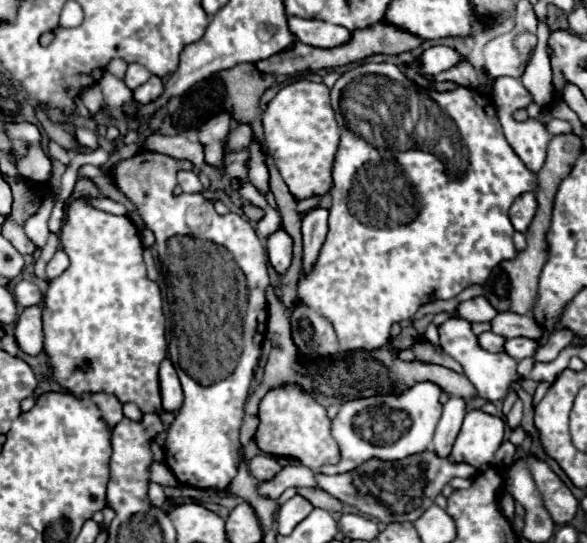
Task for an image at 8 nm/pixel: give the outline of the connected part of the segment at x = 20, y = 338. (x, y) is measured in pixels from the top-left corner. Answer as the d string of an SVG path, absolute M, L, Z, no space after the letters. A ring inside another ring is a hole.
M28 306L16 320L16 342L26 352L36 356L42 350L42 308Z

